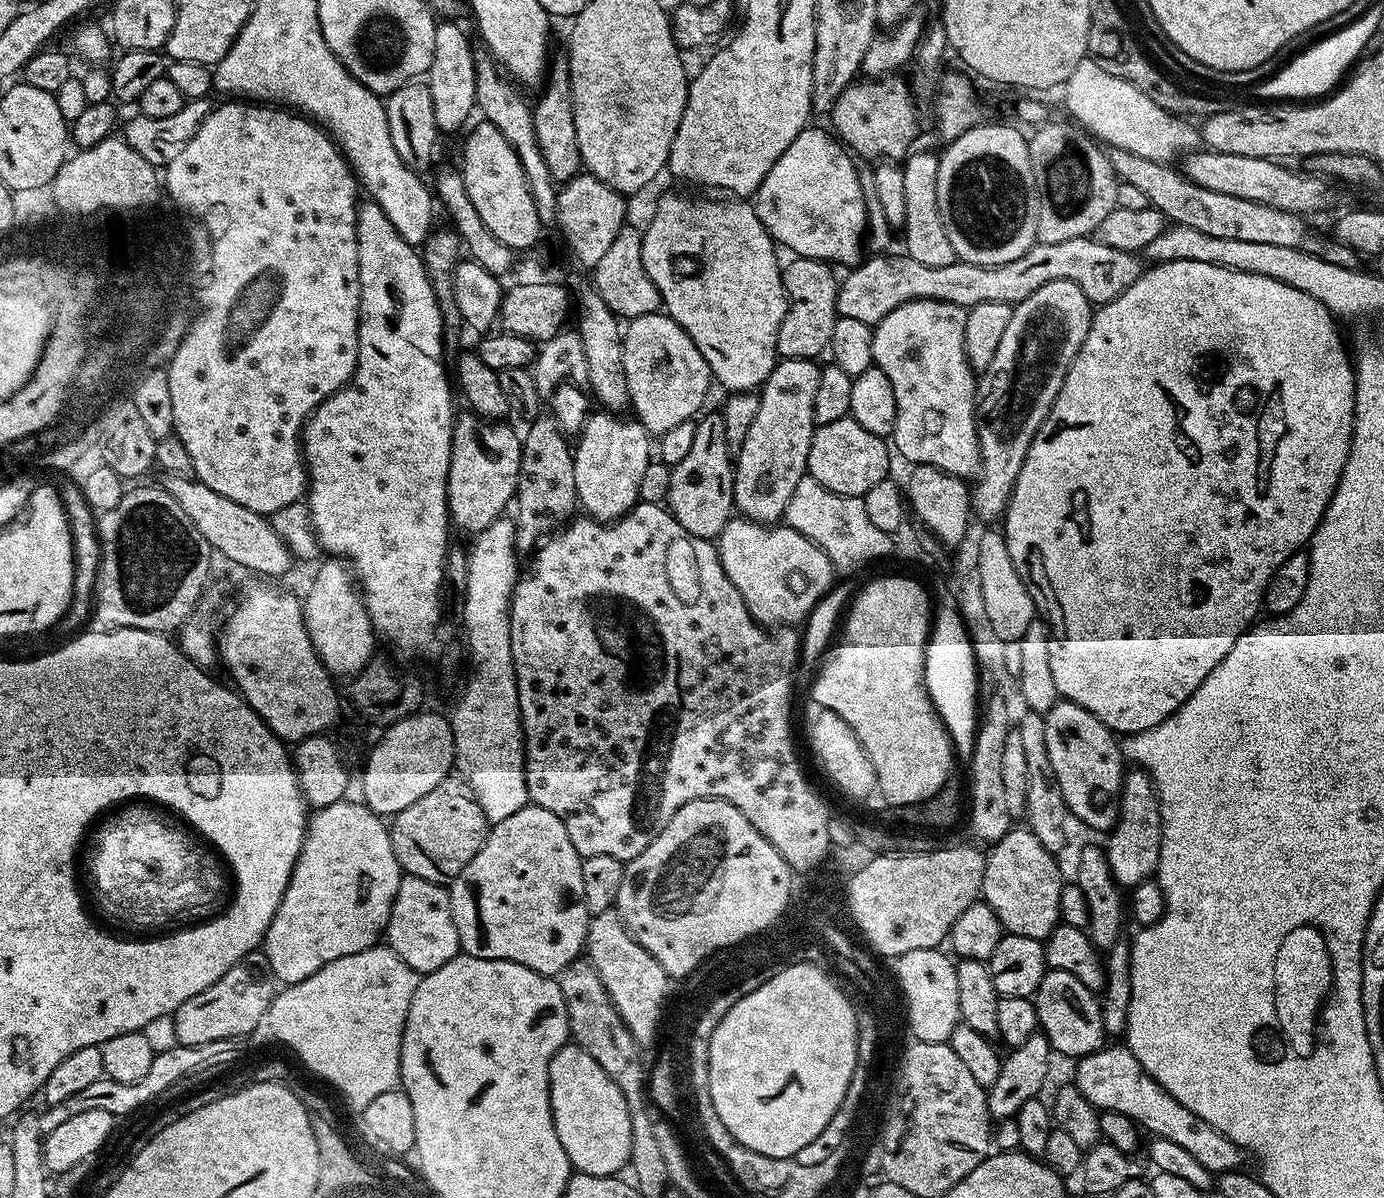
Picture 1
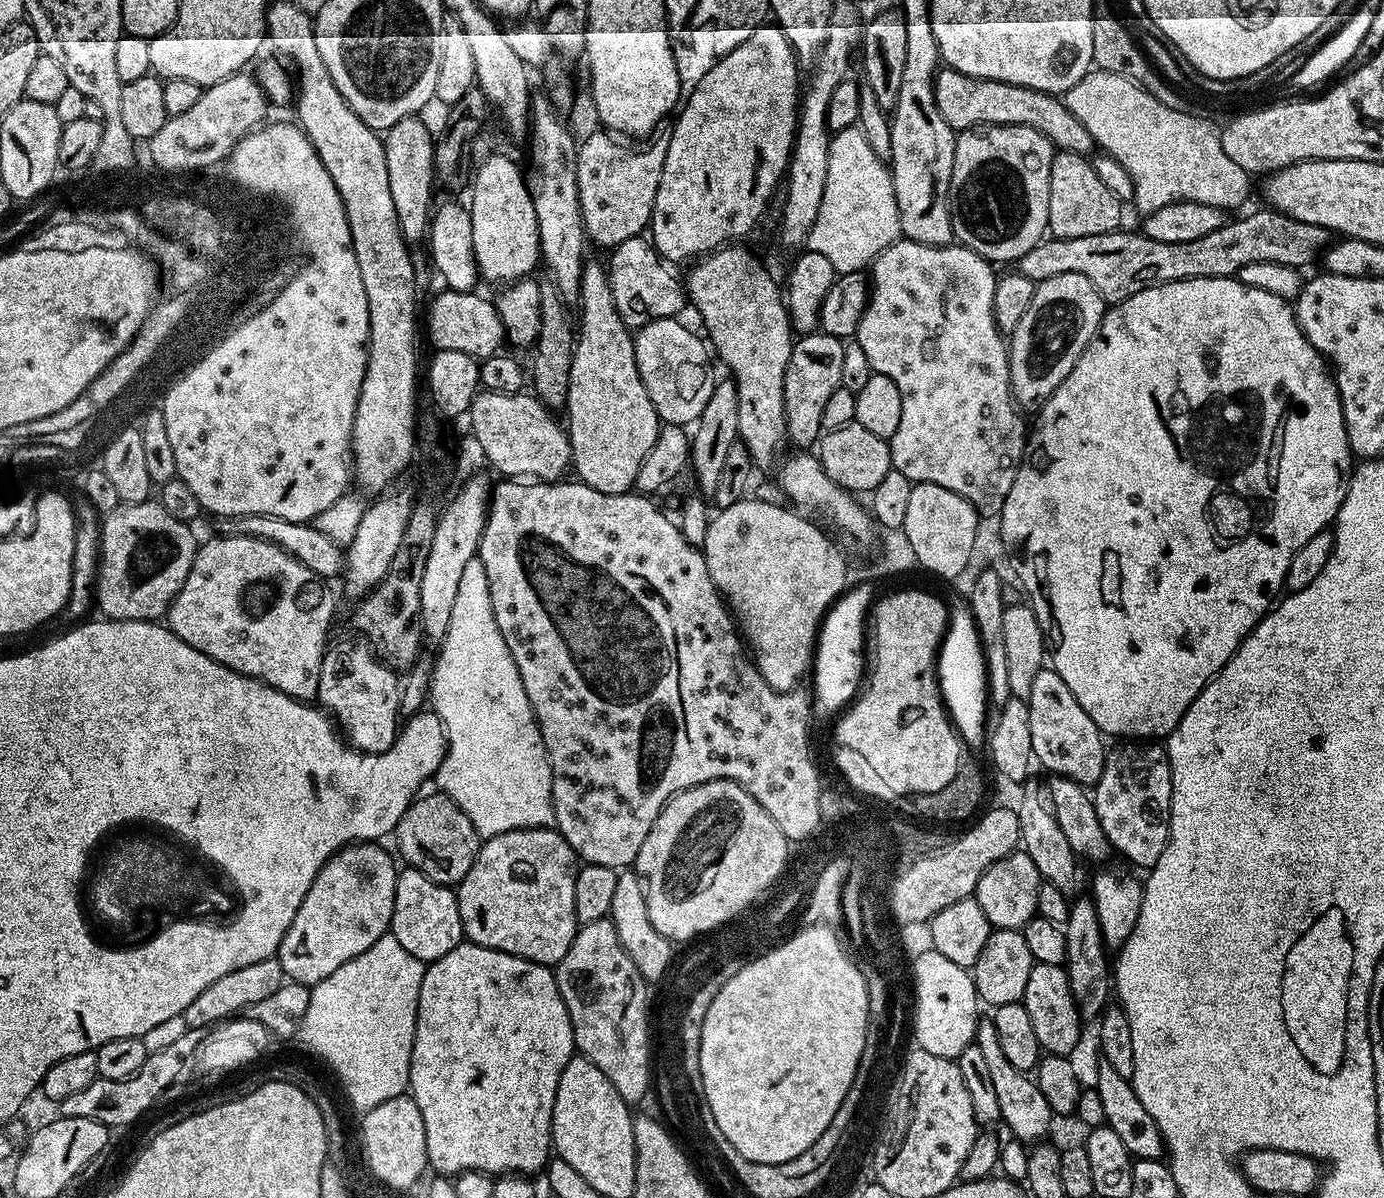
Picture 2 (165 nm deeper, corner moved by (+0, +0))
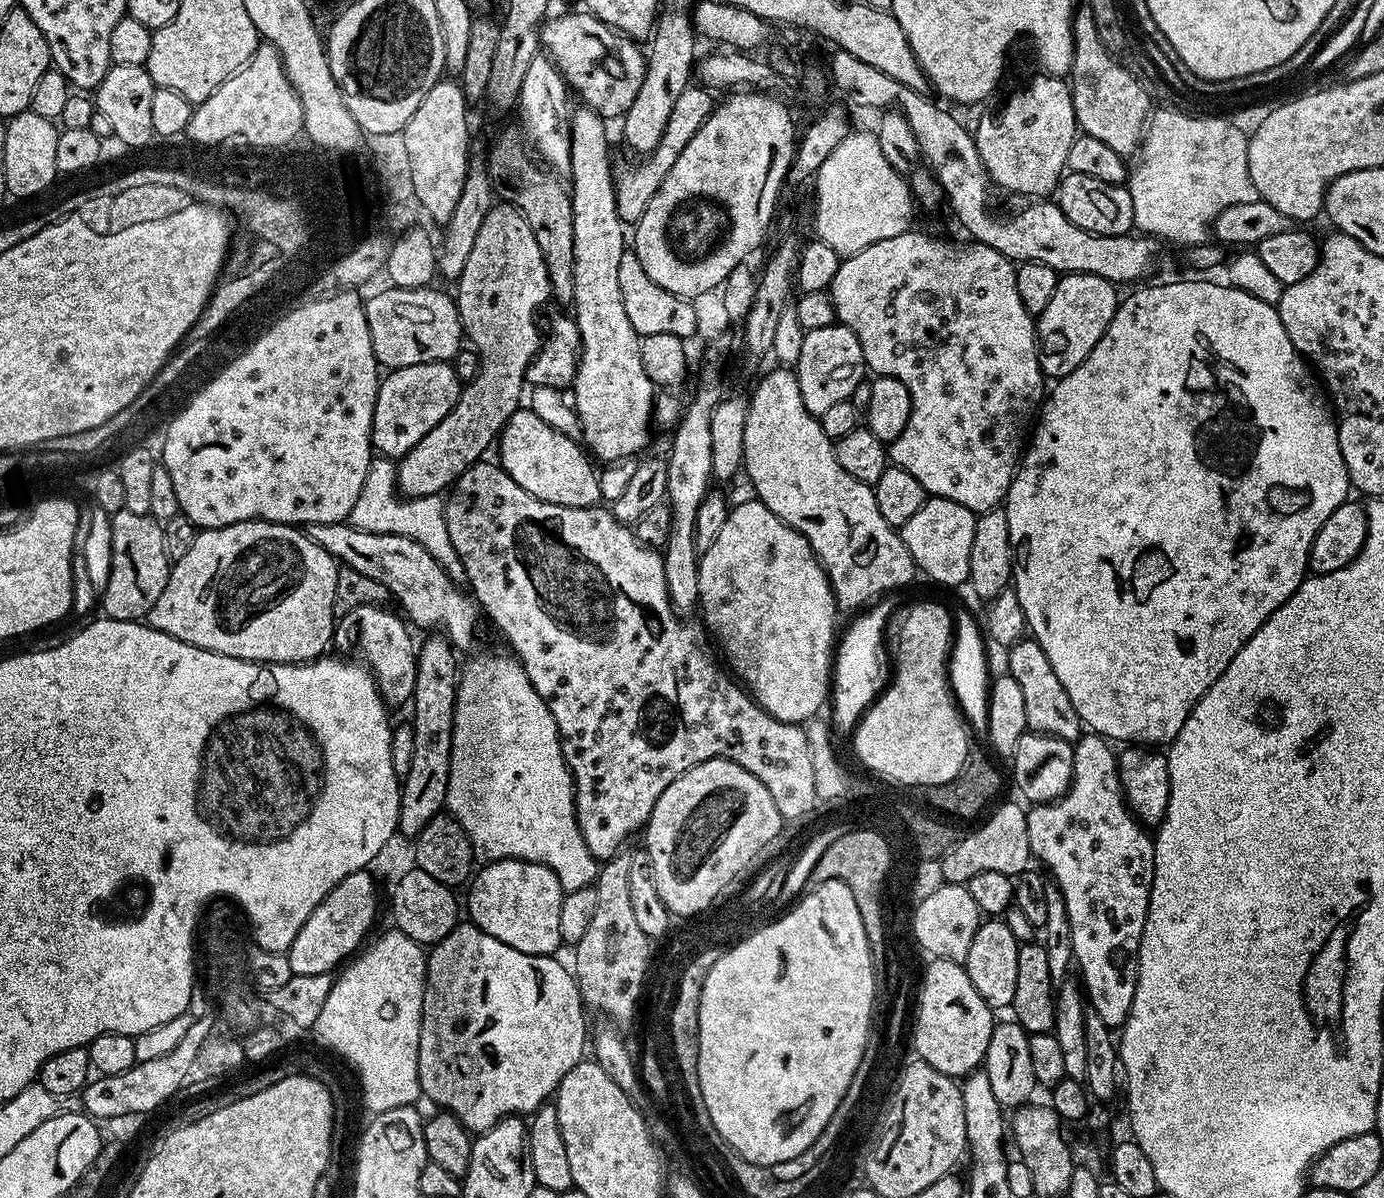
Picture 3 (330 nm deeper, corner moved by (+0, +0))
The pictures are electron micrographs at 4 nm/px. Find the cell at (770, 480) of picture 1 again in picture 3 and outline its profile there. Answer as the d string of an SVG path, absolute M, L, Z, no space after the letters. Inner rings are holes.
M842 323L822 326L822 330L805 332L802 342L802 354L794 366L798 386L802 390L802 402L806 402L806 410L820 417L826 409L837 402L851 400L854 386L866 379L866 365L862 346L853 332Z

